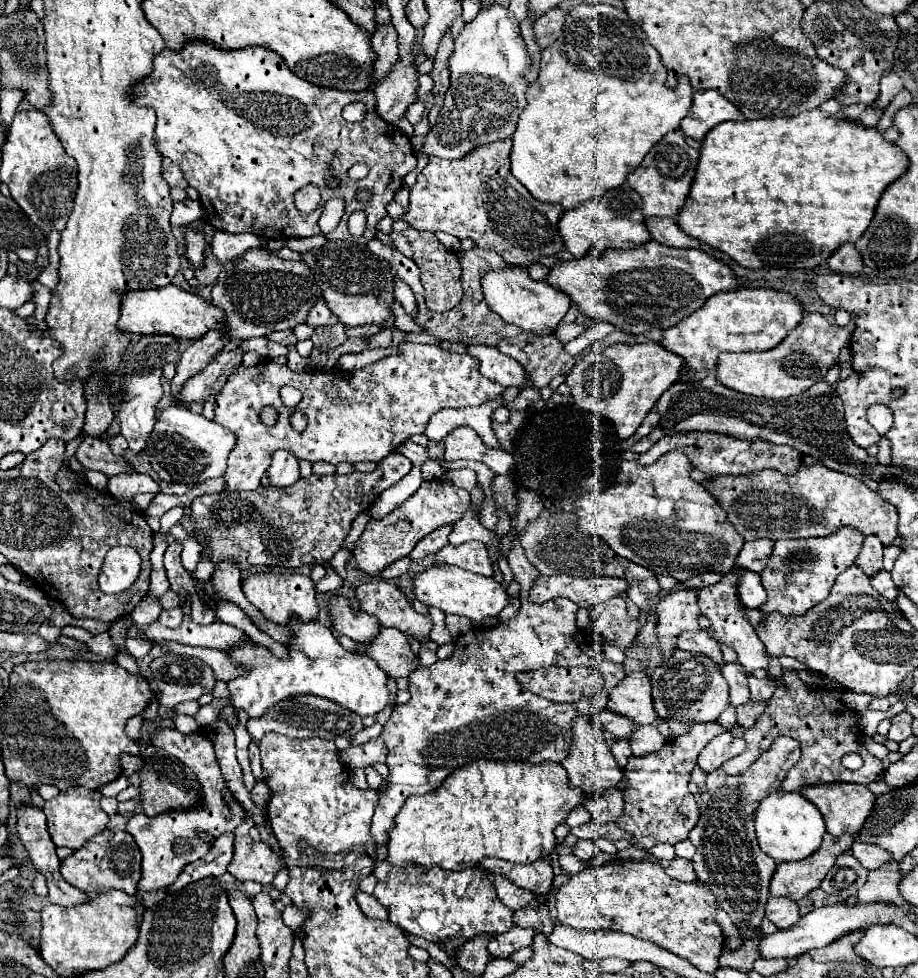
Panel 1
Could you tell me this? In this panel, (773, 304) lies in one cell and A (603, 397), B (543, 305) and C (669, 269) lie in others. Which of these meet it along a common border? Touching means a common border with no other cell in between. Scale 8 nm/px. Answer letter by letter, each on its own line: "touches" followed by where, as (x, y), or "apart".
A: touches (673, 352)
B: apart
C: touches (701, 306)

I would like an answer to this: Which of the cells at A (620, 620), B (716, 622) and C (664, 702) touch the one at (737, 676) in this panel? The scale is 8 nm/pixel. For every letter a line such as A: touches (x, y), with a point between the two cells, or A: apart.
A: apart
B: touches (743, 667)
C: touches (727, 683)

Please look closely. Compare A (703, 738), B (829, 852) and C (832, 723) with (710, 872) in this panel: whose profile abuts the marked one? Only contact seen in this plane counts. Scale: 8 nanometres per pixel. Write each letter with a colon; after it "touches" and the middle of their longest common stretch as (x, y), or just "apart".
A: touches (695, 824)
B: touches (771, 880)
C: touches (767, 749)

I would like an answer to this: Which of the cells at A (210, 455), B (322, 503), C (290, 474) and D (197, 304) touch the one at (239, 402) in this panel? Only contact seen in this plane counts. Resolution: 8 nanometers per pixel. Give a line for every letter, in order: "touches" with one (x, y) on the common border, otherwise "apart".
A: touches (232, 447)
B: touches (242, 490)
C: touches (279, 450)
D: apart

